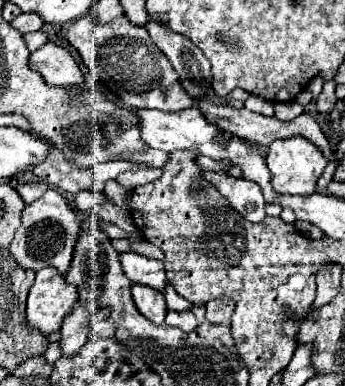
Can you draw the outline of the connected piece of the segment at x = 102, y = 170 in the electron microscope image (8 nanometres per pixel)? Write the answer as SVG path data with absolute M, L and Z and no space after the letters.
M123 160L109 161L105 163L98 163L93 166L95 171L95 181L91 186L91 191L104 193L105 181L118 177L121 173L137 167L147 167L137 163L129 163Z

